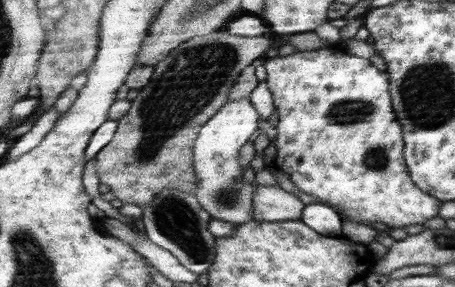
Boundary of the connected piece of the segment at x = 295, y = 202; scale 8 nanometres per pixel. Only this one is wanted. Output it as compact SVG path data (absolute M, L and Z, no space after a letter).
M260 185L257 188L253 220L258 222L286 222L303 220L306 204L292 192L278 186Z

